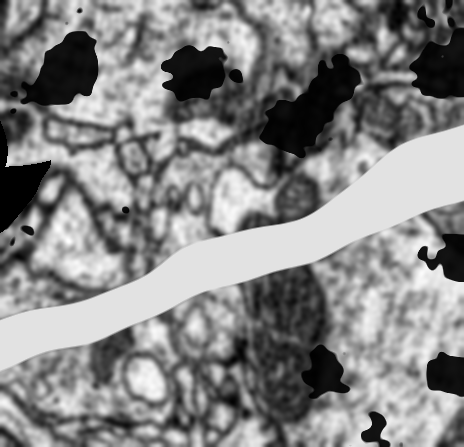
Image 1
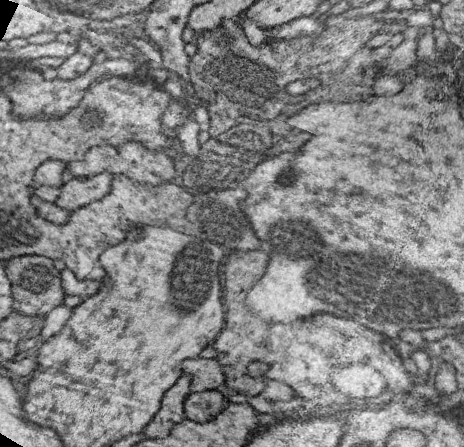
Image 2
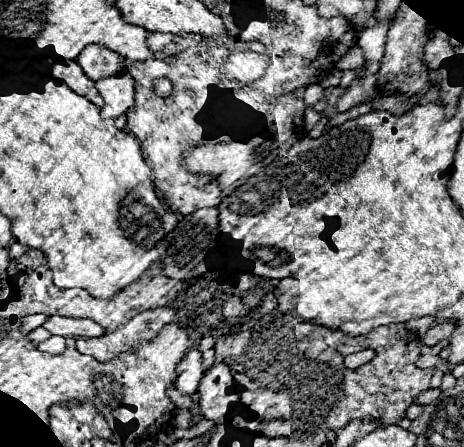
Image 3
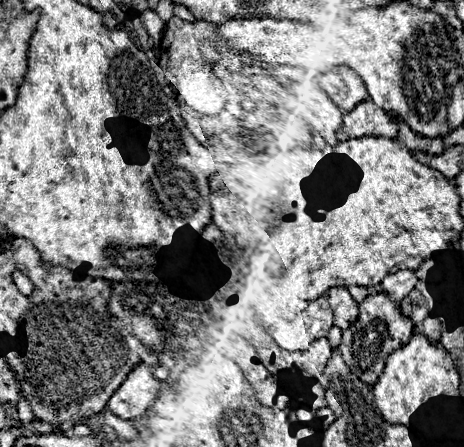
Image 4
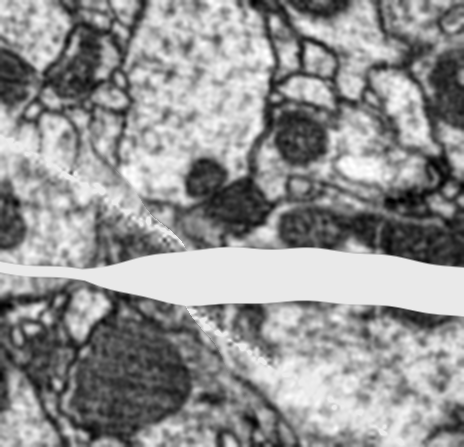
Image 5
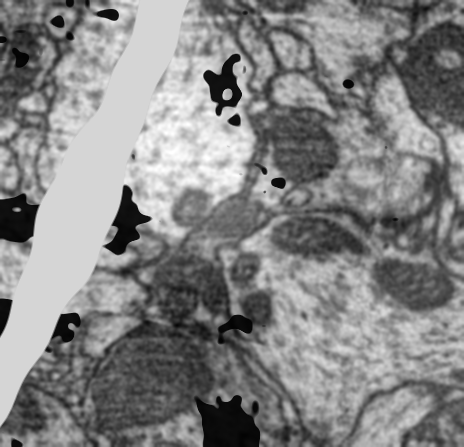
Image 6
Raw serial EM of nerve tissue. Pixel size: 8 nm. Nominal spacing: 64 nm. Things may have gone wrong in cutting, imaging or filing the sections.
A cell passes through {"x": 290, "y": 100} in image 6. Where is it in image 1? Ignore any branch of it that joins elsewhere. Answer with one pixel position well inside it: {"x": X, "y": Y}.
{"x": 162, "y": 148}

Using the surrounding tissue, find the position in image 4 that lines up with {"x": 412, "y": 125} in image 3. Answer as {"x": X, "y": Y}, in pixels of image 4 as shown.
{"x": 83, "y": 31}

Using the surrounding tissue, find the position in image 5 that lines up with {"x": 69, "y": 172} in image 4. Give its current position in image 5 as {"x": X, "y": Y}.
{"x": 358, "y": 386}

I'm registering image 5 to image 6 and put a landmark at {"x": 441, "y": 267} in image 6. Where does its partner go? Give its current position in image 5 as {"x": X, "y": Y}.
{"x": 452, "y": 228}

